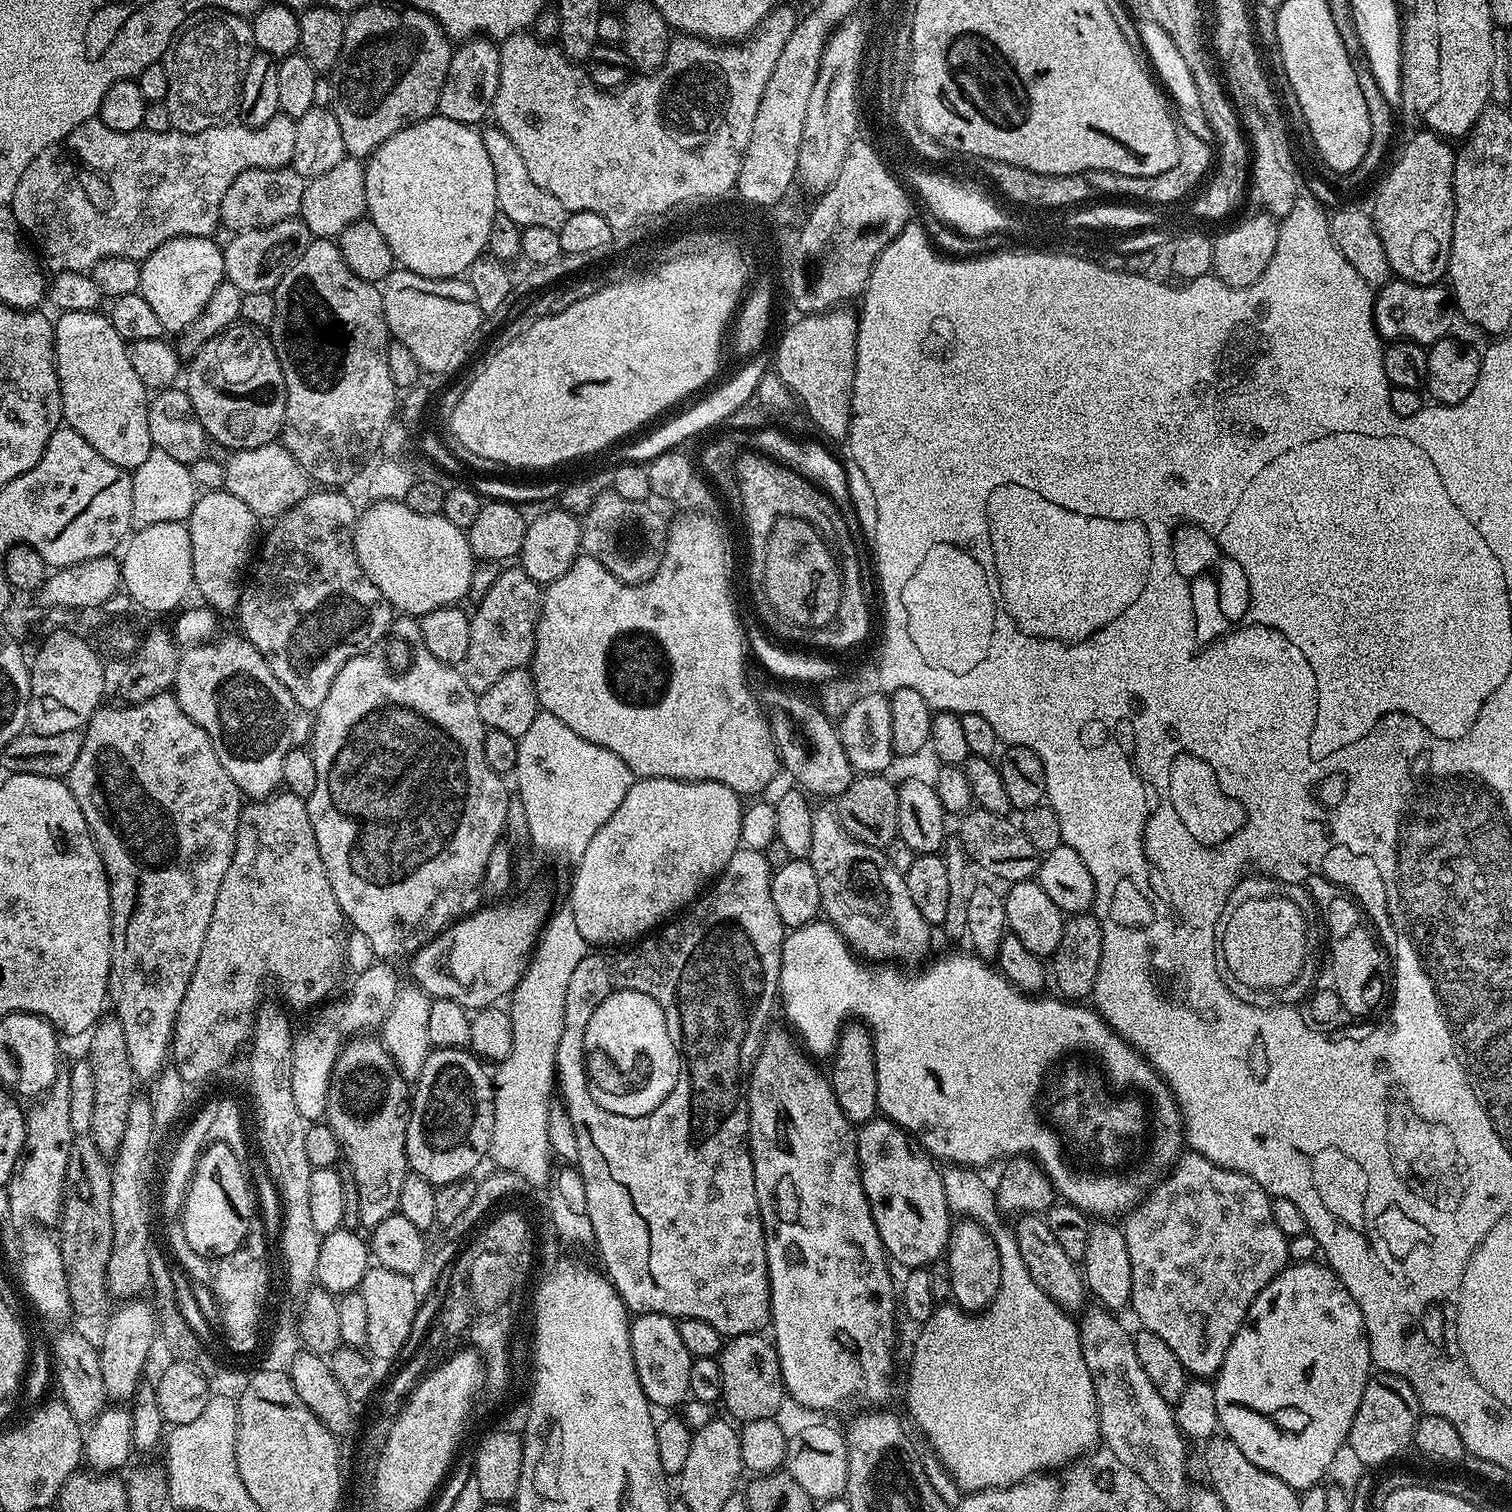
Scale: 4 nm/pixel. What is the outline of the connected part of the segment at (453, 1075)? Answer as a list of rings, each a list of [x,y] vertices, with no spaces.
[[[433,1048],[429,1052],[426,1062],[422,1066],[422,1074],[420,1075],[418,1081],[418,1087],[420,1089],[415,1089],[414,1099],[410,1104],[410,1111],[408,1114],[408,1129],[406,1130],[406,1154],[408,1155],[408,1166],[409,1169],[415,1175],[426,1178],[434,1186],[439,1186],[441,1184],[452,1184],[456,1180],[463,1180],[465,1178],[471,1177],[473,1175],[472,1171],[479,1166],[483,1160],[489,1155],[492,1146],[492,1131],[494,1130],[494,1098],[492,1093],[494,1091],[494,1080],[483,1068],[485,1065],[481,1063],[479,1059],[471,1051],[465,1050],[463,1048]]]

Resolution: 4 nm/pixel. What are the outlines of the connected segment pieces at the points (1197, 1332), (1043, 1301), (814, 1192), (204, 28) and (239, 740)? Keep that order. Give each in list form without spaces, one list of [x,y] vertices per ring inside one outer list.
[[[1188,1150],[1159,1187],[1123,1221],[1126,1250],[1130,1250],[1131,1311],[1136,1311],[1139,1327],[1158,1334],[1174,1350],[1185,1373],[1193,1377],[1215,1377],[1254,1298],[1290,1263],[1290,1240],[1274,1222],[1272,1202],[1273,1197],[1252,1176],[1226,1170]]]
[[[1000,1224],[994,1228],[998,1254],[1002,1262],[1002,1278],[998,1294],[983,1312],[965,1312],[955,1306],[937,1307],[932,1317],[923,1325],[924,1333],[916,1340],[912,1348],[912,1361],[908,1364],[908,1412],[912,1420],[928,1435],[936,1456],[948,1467],[952,1480],[965,1493],[985,1492],[988,1488],[1008,1488],[1016,1476],[1024,1476],[1024,1472],[1032,1472],[1032,1468],[1044,1468],[1044,1464],[1053,1464],[1068,1460],[1068,1455],[1076,1456],[1076,1452],[1084,1452],[1092,1440],[1096,1440],[1096,1395],[1094,1382],[1090,1378],[1090,1370],[1086,1370],[1086,1358],[1082,1358],[1080,1345],[1080,1329],[1077,1321],[1051,1300],[1034,1282],[1030,1271],[1019,1253],[1016,1233],[1011,1227]]]
[[[785,1030],[785,1032],[772,1032],[772,1033],[770,1033],[770,1034],[769,1034],[769,1036],[768,1036],[768,1037],[766,1037],[766,1038],[765,1038],[765,1040],[764,1040],[764,1045],[762,1045],[762,1046],[761,1046],[761,1048],[760,1048],[760,1057],[758,1057],[758,1058],[757,1058],[757,1060],[756,1060],[756,1065],[754,1065],[754,1066],[753,1066],[753,1068],[752,1068],[752,1072],[751,1072],[751,1068],[750,1068],[750,1075],[749,1075],[749,1076],[748,1076],[748,1077],[747,1077],[747,1080],[746,1080],[746,1095],[747,1095],[747,1098],[748,1098],[748,1148],[749,1148],[749,1149],[750,1149],[750,1151],[752,1151],[752,1161],[753,1161],[753,1162],[754,1162],[754,1178],[755,1178],[755,1179],[756,1179],[756,1181],[755,1181],[755,1182],[754,1182],[754,1190],[755,1190],[755,1191],[756,1191],[756,1193],[757,1193],[757,1194],[758,1194],[758,1206],[759,1206],[759,1207],[760,1207],[760,1217],[761,1217],[761,1218],[762,1218],[762,1222],[763,1222],[763,1223],[764,1223],[764,1241],[765,1241],[765,1242],[766,1242],[766,1252],[767,1252],[767,1258],[768,1258],[768,1281],[769,1281],[769,1282],[770,1282],[770,1284],[771,1284],[771,1290],[772,1290],[772,1319],[771,1319],[771,1321],[770,1321],[770,1332],[771,1332],[771,1335],[772,1335],[772,1336],[773,1336],[773,1337],[774,1337],[774,1343],[775,1343],[775,1345],[776,1345],[776,1353],[777,1353],[777,1354],[778,1354],[778,1358],[779,1358],[779,1359],[780,1359],[780,1365],[781,1365],[781,1366],[782,1366],[782,1378],[783,1378],[783,1379],[784,1379],[784,1391],[785,1391],[785,1393],[787,1393],[787,1395],[788,1395],[788,1396],[789,1396],[789,1397],[791,1397],[791,1399],[792,1399],[792,1396],[793,1396],[793,1398],[794,1398],[794,1399],[796,1399],[796,1400],[797,1400],[797,1402],[798,1402],[798,1403],[800,1403],[800,1404],[801,1404],[801,1406],[802,1406],[802,1407],[804,1407],[804,1408],[813,1408],[813,1410],[814,1410],[814,1411],[816,1411],[816,1412],[836,1412],[836,1411],[838,1411],[838,1410],[839,1410],[839,1408],[848,1408],[848,1407],[850,1407],[850,1406],[851,1406],[851,1404],[864,1404],[864,1405],[860,1405],[860,1406],[884,1406],[884,1405],[887,1405],[887,1404],[884,1404],[884,1403],[886,1403],[886,1402],[887,1402],[887,1400],[888,1400],[888,1399],[890,1399],[890,1398],[891,1398],[891,1396],[892,1396],[892,1380],[891,1380],[891,1376],[892,1376],[892,1367],[894,1367],[894,1366],[895,1366],[895,1364],[896,1364],[896,1312],[897,1312],[897,1316],[898,1316],[898,1284],[897,1284],[897,1281],[896,1281],[896,1284],[895,1284],[895,1282],[894,1282],[894,1281],[892,1281],[892,1272],[891,1272],[891,1270],[890,1270],[890,1269],[888,1269],[888,1264],[889,1264],[889,1265],[890,1265],[890,1257],[889,1257],[889,1255],[888,1255],[888,1253],[887,1253],[887,1252],[885,1252],[885,1251],[884,1251],[884,1243],[883,1243],[883,1242],[882,1242],[882,1238],[881,1238],[881,1237],[880,1237],[880,1235],[879,1235],[879,1234],[878,1234],[878,1226],[877,1226],[877,1225],[876,1225],[876,1223],[875,1223],[875,1222],[874,1222],[874,1218],[873,1218],[873,1217],[872,1217],[872,1211],[871,1211],[871,1210],[870,1210],[870,1202],[869,1202],[869,1201],[868,1201],[868,1199],[867,1199],[867,1198],[866,1198],[866,1190],[865,1190],[865,1189],[864,1189],[864,1187],[863,1187],[863,1186],[862,1186],[862,1178],[861,1178],[861,1177],[860,1177],[860,1159],[859,1159],[859,1158],[858,1158],[858,1154],[857,1154],[857,1153],[856,1153],[856,1134],[857,1134],[857,1129],[856,1129],[856,1128],[855,1128],[855,1127],[854,1127],[854,1126],[853,1126],[853,1125],[852,1125],[852,1124],[851,1124],[851,1122],[849,1122],[849,1120],[848,1120],[848,1119],[847,1119],[847,1118],[846,1118],[846,1114],[842,1114],[842,1106],[838,1106],[838,1098],[834,1098],[834,1090],[833,1090],[833,1089],[832,1089],[832,1081],[831,1081],[831,1079],[829,1079],[829,1077],[828,1077],[828,1076],[827,1076],[827,1075],[825,1075],[825,1073],[824,1073],[824,1076],[823,1076],[823,1074],[822,1074],[822,1073],[820,1073],[820,1068],[819,1068],[819,1066],[818,1066],[818,1065],[816,1065],[816,1064],[815,1064],[815,1063],[816,1063],[816,1064],[819,1064],[819,1063],[817,1063],[817,1061],[816,1061],[816,1060],[815,1060],[815,1059],[813,1059],[813,1057],[812,1057],[812,1056],[811,1056],[811,1055],[809,1055],[809,1053],[808,1053],[808,1052],[807,1052],[807,1051],[805,1051],[805,1049],[804,1049],[804,1048],[803,1048],[803,1047],[802,1047],[802,1045],[801,1045],[801,1043],[800,1043],[800,1041],[799,1041],[799,1039],[797,1039],[797,1037],[796,1037],[796,1036],[795,1036],[795,1035],[793,1035],[793,1033],[792,1033],[792,1032],[791,1032],[791,1031],[788,1031],[788,1030]]]
[[[217,11],[200,19],[204,18],[193,28],[185,32],[183,29],[175,37],[166,56],[170,78],[166,101],[168,120],[173,124],[171,127],[180,134],[210,130],[225,123],[231,117],[228,115],[237,111],[246,70],[258,52],[252,25],[245,17],[236,16],[233,12]]]
[[[243,635],[224,636],[187,649],[181,655],[174,673],[174,695],[181,710],[195,724],[202,726],[218,754],[218,762],[226,766],[226,774],[234,778],[241,793],[253,801],[265,799],[284,784],[283,766],[286,756],[296,744],[298,709],[290,690],[274,678],[274,670],[266,666],[266,658]]]

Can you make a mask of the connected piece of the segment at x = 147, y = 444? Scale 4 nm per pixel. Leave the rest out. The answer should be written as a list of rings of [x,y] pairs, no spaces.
[[[60,312],[55,321],[56,330],[56,369],[60,383],[60,397],[64,411],[63,423],[72,428],[106,458],[106,462],[114,462],[114,466],[125,470],[134,470],[150,458],[153,442],[150,438],[150,422],[148,406],[150,403],[149,389],[144,387],[142,378],[130,366],[128,344],[114,330],[111,319],[107,315],[100,316],[94,312]]]

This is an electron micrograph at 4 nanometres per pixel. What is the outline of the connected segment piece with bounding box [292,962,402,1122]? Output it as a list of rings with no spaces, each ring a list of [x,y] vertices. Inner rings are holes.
[[[372,962],[368,969],[352,984],[352,989],[341,1000],[329,999],[315,1011],[314,1022],[310,1023],[304,1034],[297,1035],[293,1043],[292,1081],[294,1082],[295,1102],[298,1110],[302,1111],[304,1118],[310,1122],[316,1122],[325,1117],[328,1109],[329,1088],[332,1083],[336,1061],[340,1057],[340,1051],[344,1049],[347,1040],[369,1033],[368,1030],[379,1029],[394,1006],[397,994],[400,993],[402,981],[396,977],[396,972],[391,963]]]

